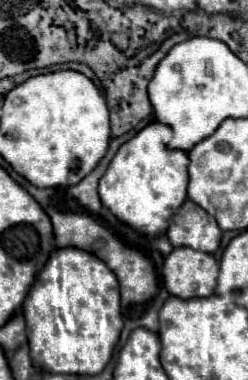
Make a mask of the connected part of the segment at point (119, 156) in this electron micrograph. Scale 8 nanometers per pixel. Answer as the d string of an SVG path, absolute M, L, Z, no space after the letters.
M146 125L118 149L100 179L100 201L104 203L104 207L110 209L128 227L152 237L166 233L168 219L186 201L190 161L184 151L172 151L166 147L170 139L172 129L168 125Z

